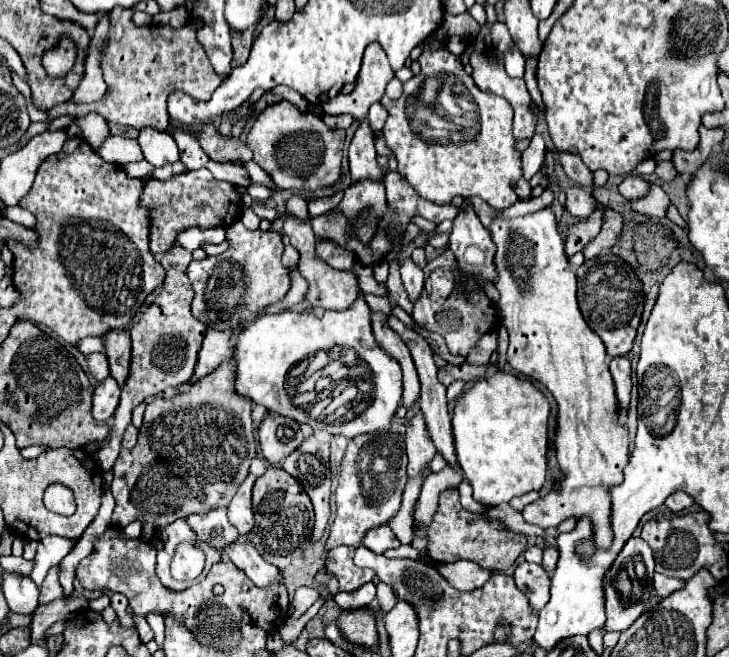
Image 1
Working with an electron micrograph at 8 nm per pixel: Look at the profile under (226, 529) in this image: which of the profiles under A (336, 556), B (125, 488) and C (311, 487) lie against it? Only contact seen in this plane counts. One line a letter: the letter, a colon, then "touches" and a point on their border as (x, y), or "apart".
A: apart
B: touches (206, 511)
C: apart

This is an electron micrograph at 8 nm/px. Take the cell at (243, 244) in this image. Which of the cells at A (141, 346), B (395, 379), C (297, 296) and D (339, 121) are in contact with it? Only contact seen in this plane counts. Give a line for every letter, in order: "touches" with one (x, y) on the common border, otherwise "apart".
A: touches (192, 297)
B: touches (252, 319)
C: touches (272, 303)
D: apart

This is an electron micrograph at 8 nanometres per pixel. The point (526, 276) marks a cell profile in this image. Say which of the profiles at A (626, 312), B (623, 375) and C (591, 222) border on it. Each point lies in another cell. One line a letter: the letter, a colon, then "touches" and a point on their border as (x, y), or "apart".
A: touches (585, 319)
B: touches (614, 387)
C: touches (564, 251)

